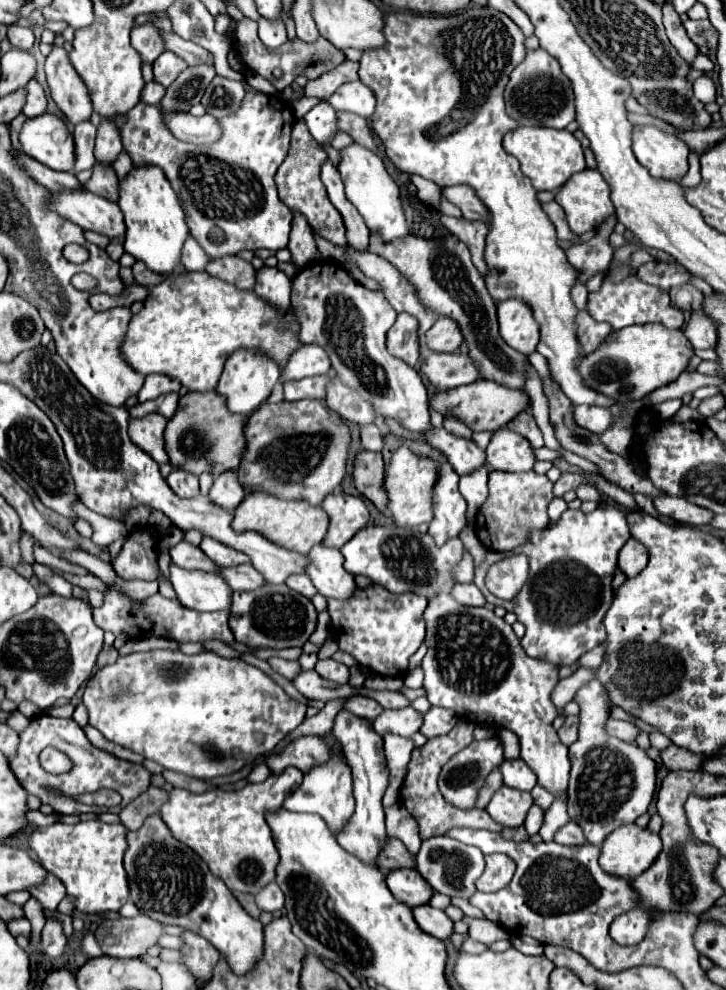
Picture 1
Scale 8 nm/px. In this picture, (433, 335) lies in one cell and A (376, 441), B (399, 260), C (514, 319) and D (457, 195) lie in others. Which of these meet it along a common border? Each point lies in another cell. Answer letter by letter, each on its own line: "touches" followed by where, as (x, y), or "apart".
A: apart
B: touches (456, 322)
C: apart
D: apart

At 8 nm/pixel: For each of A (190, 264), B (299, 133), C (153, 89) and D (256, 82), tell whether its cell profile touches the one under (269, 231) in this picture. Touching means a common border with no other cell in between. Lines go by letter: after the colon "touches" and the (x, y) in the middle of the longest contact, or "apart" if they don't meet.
A: touches (200, 246)
B: touches (278, 169)
C: touches (149, 103)
D: touches (268, 93)

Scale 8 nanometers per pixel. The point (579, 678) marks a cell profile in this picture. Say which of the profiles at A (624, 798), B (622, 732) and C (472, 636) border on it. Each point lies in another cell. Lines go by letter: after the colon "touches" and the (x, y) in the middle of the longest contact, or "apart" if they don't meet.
A: touches (581, 686)
B: apart
C: touches (551, 700)

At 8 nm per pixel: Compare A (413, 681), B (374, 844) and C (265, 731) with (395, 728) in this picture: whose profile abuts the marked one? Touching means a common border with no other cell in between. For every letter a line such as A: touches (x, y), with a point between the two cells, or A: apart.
A: apart
B: touches (374, 730)
C: apart

